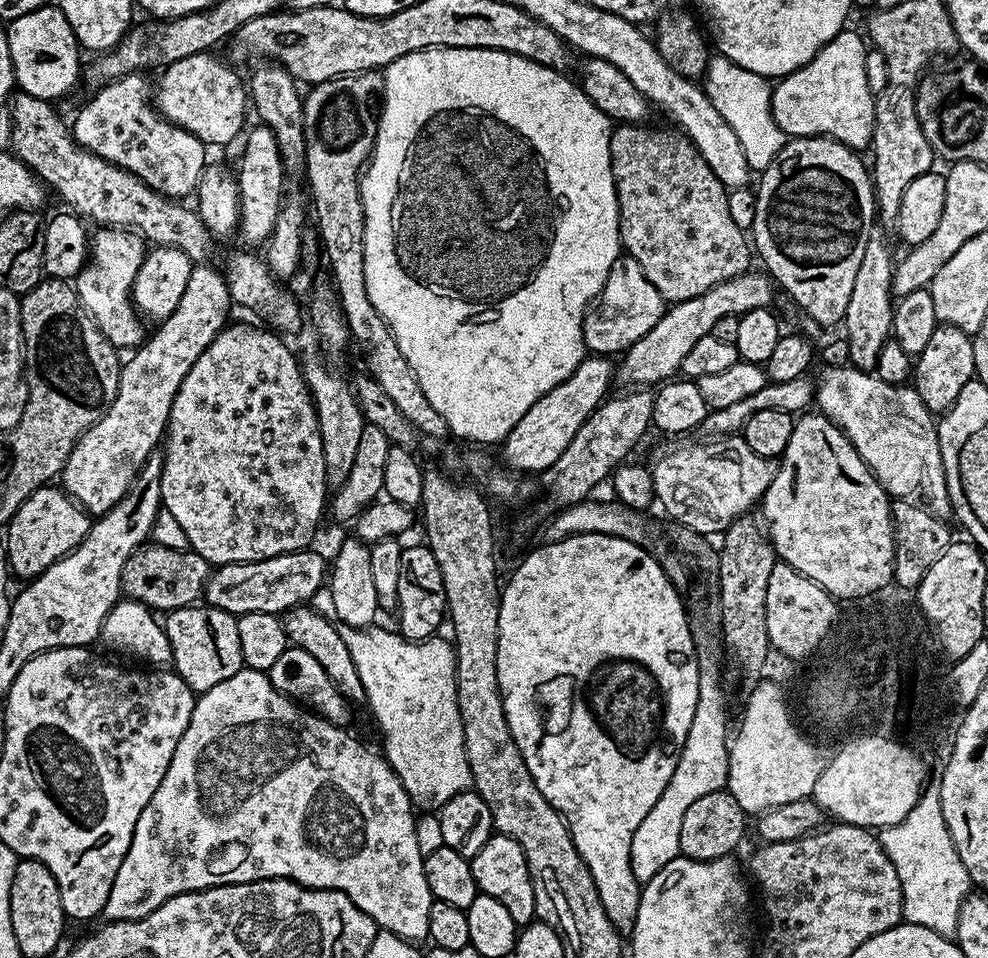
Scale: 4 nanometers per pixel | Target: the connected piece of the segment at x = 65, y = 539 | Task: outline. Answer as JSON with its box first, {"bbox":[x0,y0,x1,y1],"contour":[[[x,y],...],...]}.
{"bbox":[6,486,93,582],"contour":[[[45,486],[34,490],[34,494],[30,494],[30,498],[26,498],[26,502],[22,502],[22,506],[18,506],[18,510],[12,515],[12,519],[6,525],[8,531],[8,545],[6,551],[8,553],[8,567],[13,577],[21,576],[21,581],[29,582],[35,576],[42,575],[47,568],[54,566],[54,562],[58,562],[66,554],[70,554],[82,542],[82,538],[86,538],[86,534],[92,529],[93,517],[89,516],[67,492],[60,486]]]}

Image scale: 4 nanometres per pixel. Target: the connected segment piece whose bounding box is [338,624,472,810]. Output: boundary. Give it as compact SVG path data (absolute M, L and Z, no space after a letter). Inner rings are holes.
M339 625L339 633L350 651L362 681L365 703L372 711L384 744L382 754L396 777L402 782L406 794L417 809L439 808L454 794L472 788L472 771L466 758L464 727L456 701L456 650L451 643L441 638L431 640L406 640L399 631L378 627L354 628Z

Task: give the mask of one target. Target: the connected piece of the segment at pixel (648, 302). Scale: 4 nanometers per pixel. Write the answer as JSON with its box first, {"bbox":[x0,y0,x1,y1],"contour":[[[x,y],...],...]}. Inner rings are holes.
{"bbox":[582,254,666,358],"contour":[[[621,254],[614,262],[614,266],[610,266],[610,274],[600,295],[584,313],[582,334],[585,349],[589,353],[605,358],[611,357],[613,355],[611,352],[623,353],[634,342],[638,342],[642,334],[658,326],[658,318],[662,318],[665,307],[666,302],[662,294],[658,294],[658,290],[650,286],[638,262],[634,262],[634,258],[630,255]]]}

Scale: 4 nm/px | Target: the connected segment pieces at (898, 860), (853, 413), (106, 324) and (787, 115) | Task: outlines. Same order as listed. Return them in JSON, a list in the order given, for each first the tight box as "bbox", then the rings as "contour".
[{"bbox":[876,783,972,939],"contour":[[[929,783],[910,814],[892,827],[879,829],[876,837],[898,874],[903,892],[903,921],[924,926],[942,937],[953,939],[957,930],[958,910],[971,893],[972,883],[942,818],[939,783]]]},{"bbox":[814,366,953,521],"contour":[[[851,366],[821,367],[819,371],[820,377],[814,380],[815,407],[820,407],[817,409],[847,434],[889,497],[908,498],[913,495],[912,488],[917,488],[924,507],[939,520],[947,521],[953,511],[936,433],[937,421],[922,398],[918,398],[915,387],[891,384],[871,371]]]},{"bbox":[74,226,146,350],"contour":[[[100,226],[95,231],[90,236],[87,261],[74,277],[76,293],[98,330],[116,349],[135,350],[146,339],[145,321],[132,303],[134,278],[144,262],[146,241],[139,231],[127,228]]]},{"bbox":[772,30,876,150],"contour":[[[851,30],[839,32],[833,40],[826,42],[826,46],[822,46],[822,50],[818,50],[818,54],[814,54],[810,63],[775,81],[772,89],[772,113],[774,122],[784,131],[785,137],[832,137],[853,150],[867,149],[871,145],[876,125],[876,96],[866,83],[868,48],[865,37],[861,33],[860,36]]]}]

